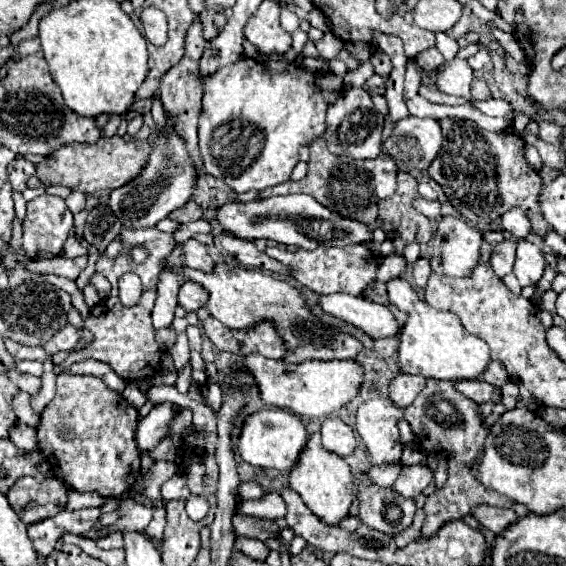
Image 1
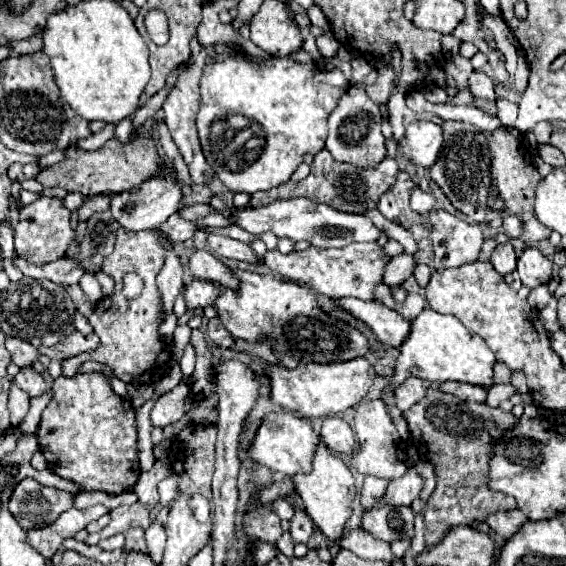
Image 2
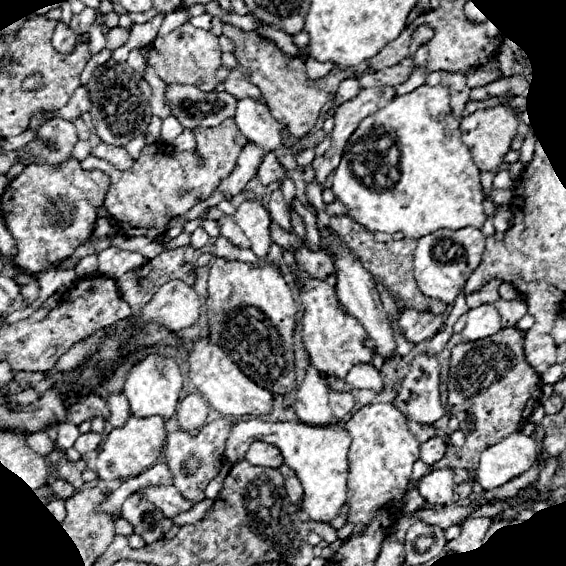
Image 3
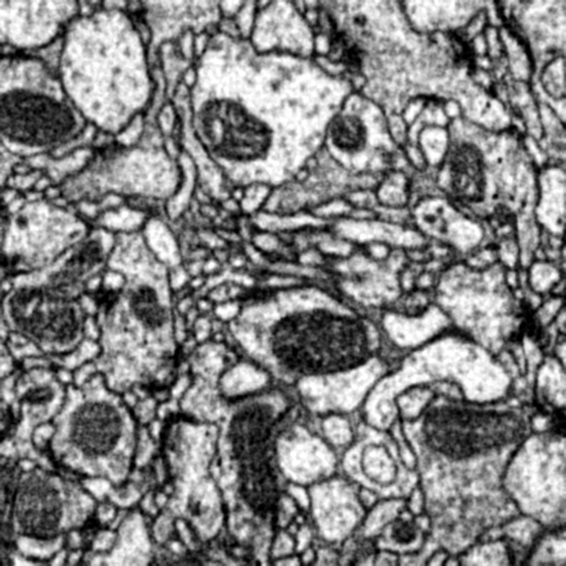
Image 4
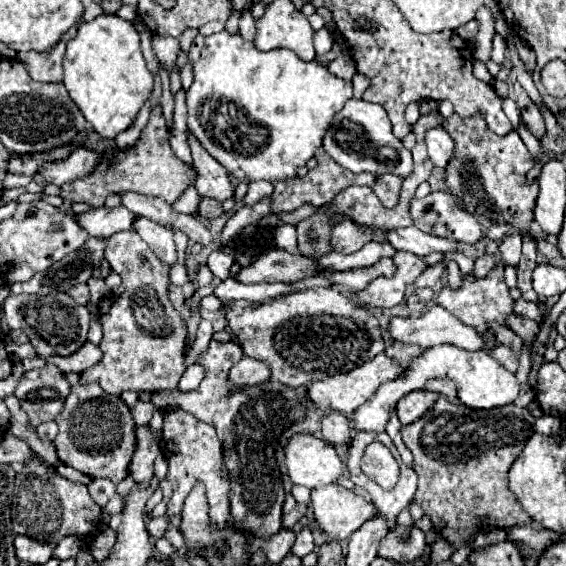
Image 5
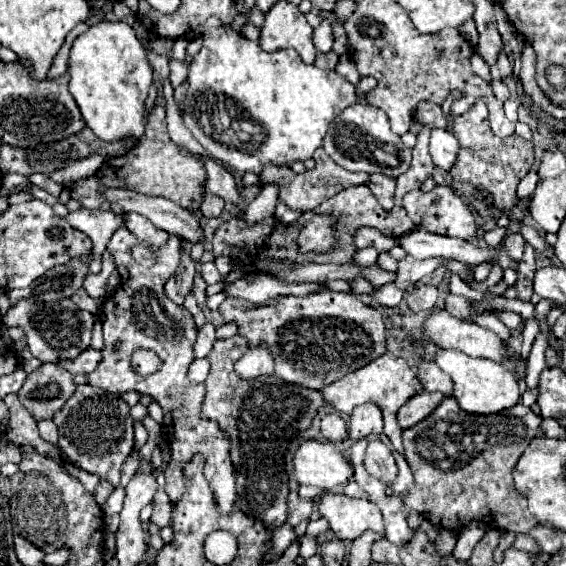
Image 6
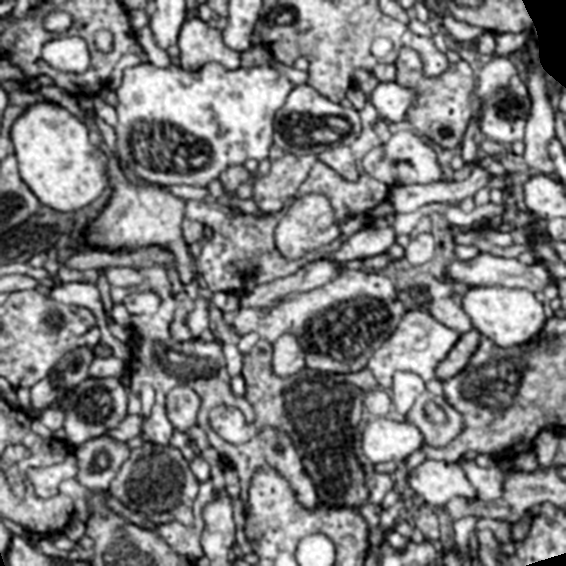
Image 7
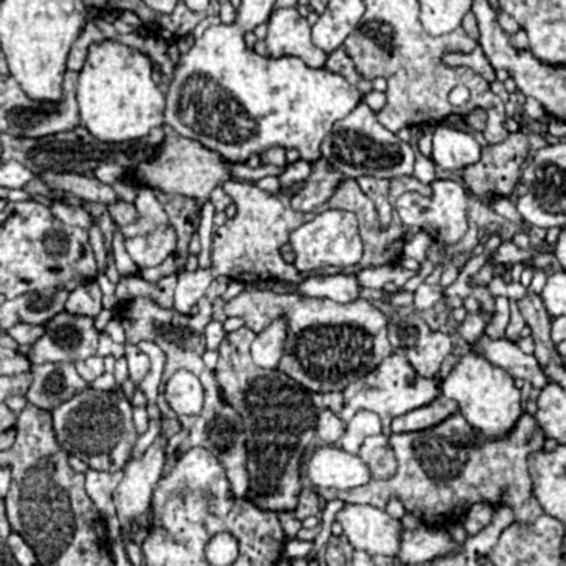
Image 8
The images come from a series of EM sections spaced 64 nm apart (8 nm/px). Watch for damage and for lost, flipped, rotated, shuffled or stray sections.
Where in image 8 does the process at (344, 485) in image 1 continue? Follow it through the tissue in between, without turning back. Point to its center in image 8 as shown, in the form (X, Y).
(366, 527)

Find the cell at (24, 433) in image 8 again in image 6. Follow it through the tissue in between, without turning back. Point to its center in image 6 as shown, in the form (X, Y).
(51, 509)

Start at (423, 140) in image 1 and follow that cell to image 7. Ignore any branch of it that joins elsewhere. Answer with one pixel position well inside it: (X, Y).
(390, 100)

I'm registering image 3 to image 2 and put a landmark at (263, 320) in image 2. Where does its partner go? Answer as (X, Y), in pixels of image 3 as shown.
(241, 288)

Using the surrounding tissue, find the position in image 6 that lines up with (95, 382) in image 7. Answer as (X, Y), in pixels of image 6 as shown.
(72, 311)

